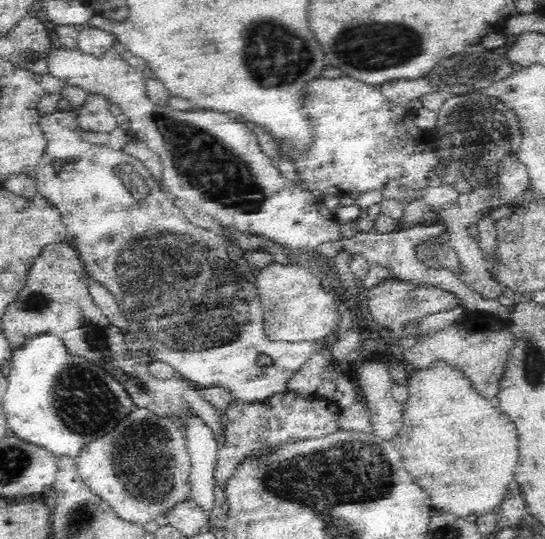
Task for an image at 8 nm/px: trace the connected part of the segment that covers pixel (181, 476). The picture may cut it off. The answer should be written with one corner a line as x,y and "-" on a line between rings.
135,407
121,424
107,436
97,436
79,448
74,457
80,479
89,490
103,499
123,520
143,523
157,520
158,516
179,501
188,498
188,459
185,436
178,422
171,416
159,416
147,407

